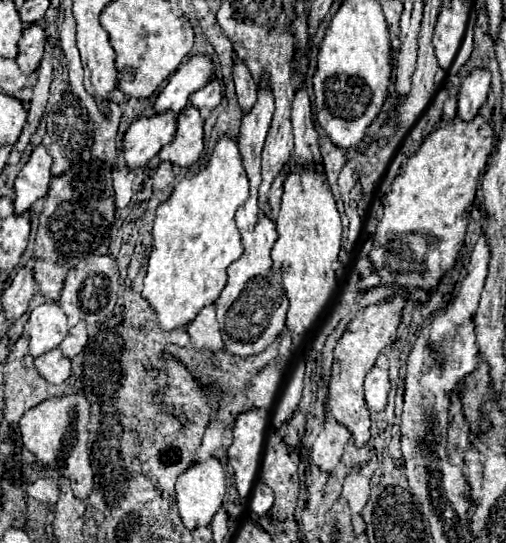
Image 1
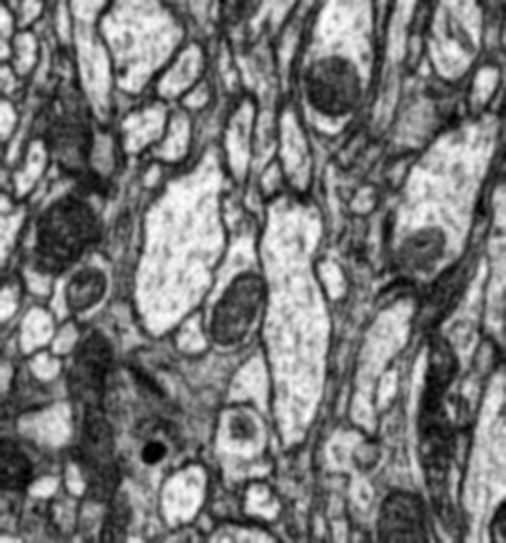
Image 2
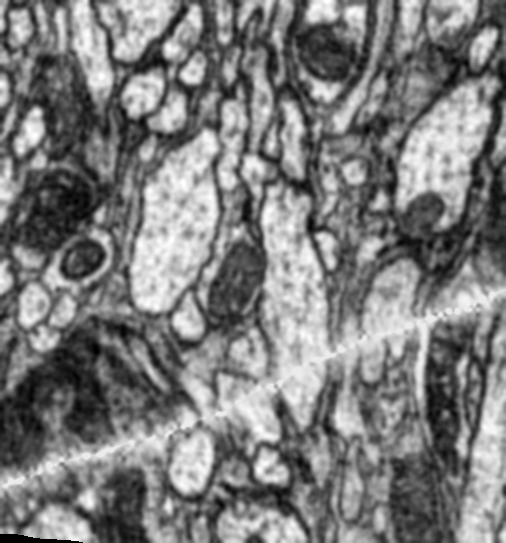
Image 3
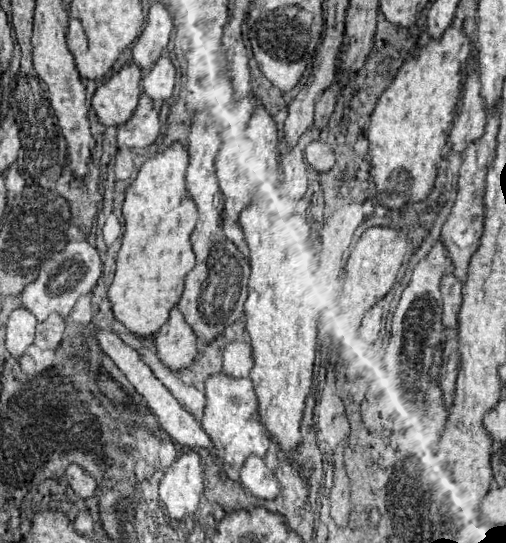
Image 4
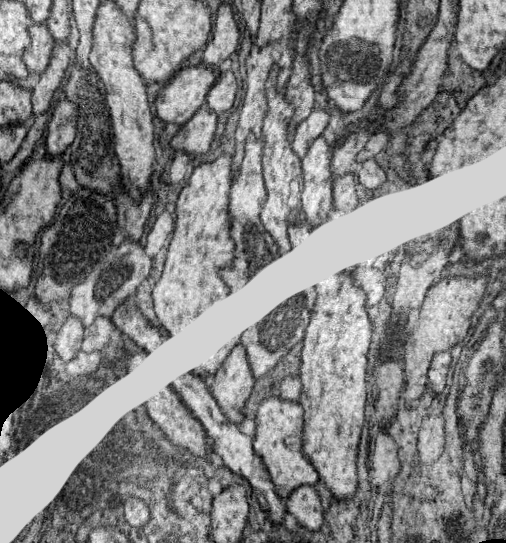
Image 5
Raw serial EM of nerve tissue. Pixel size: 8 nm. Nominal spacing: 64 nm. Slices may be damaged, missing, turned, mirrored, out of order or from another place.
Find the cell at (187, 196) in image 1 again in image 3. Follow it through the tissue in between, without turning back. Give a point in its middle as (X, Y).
(182, 203)

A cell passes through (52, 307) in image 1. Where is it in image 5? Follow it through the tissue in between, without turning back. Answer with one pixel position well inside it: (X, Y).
(68, 344)

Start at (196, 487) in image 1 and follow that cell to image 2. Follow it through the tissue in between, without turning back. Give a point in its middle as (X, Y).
(184, 493)

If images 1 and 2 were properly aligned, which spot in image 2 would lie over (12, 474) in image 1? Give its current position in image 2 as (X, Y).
(6, 471)

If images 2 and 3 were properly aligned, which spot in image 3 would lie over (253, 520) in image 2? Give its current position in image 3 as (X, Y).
(266, 484)

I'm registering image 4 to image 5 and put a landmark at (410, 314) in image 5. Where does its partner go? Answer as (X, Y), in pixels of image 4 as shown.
(338, 263)

